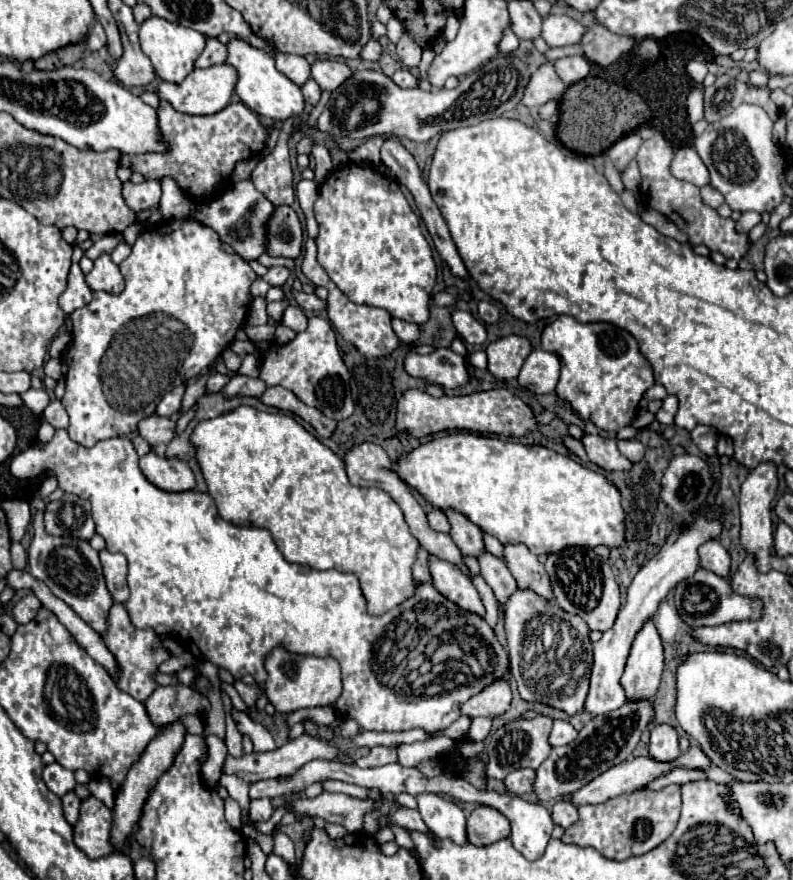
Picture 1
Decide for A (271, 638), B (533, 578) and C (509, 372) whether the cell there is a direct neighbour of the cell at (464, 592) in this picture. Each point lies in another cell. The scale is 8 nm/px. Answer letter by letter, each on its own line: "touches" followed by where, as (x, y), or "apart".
A: touches (468, 610)
B: apart
C: apart

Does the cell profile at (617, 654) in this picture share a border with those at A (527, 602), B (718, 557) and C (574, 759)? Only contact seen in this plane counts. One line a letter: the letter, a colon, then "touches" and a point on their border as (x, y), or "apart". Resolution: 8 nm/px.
A: touches (589, 676)
B: touches (699, 546)
C: touches (611, 711)

